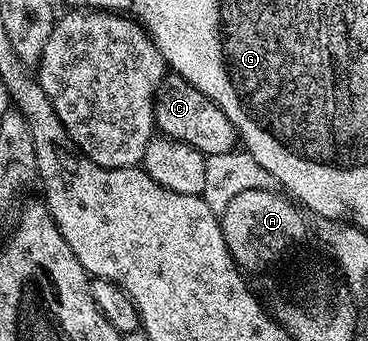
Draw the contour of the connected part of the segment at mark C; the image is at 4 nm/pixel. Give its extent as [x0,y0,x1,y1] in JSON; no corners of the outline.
[154,71,238,157]

